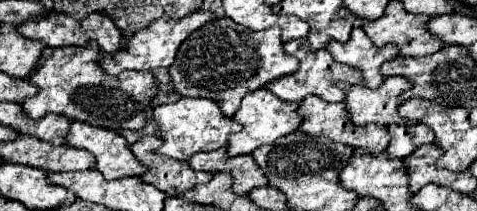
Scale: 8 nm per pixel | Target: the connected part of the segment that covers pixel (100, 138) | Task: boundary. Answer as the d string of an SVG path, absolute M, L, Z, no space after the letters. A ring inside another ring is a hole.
M71 122L71 130L67 134L65 144L93 152L97 158L95 168L107 180L117 180L125 176L141 176L147 170L135 158L127 140L115 130L95 128L85 122Z

